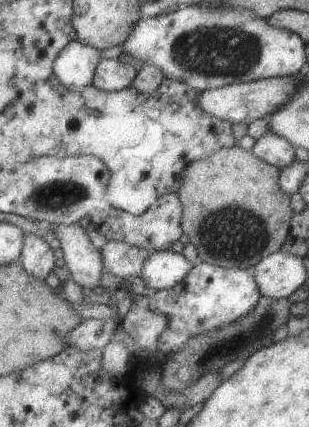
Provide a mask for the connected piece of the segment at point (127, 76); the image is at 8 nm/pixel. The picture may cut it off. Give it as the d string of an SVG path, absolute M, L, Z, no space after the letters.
M101 58L94 68L91 84L104 91L118 91L131 85L136 72L127 60Z

